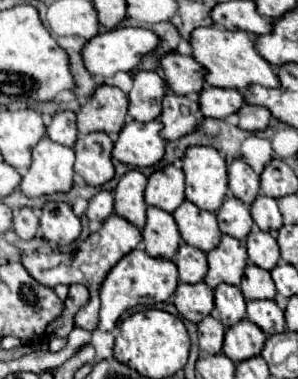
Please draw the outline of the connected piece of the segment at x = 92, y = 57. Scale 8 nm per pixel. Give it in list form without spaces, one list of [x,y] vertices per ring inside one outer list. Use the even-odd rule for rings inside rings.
[[[113,28],[113,30],[101,32],[101,34],[93,36],[91,40],[87,40],[83,50],[81,50],[81,58],[83,58],[85,68],[93,76],[109,78],[109,76],[113,76],[119,70],[131,72],[139,64],[139,60],[147,52],[151,52],[157,44],[159,44],[159,40],[157,40],[157,36],[151,30],[145,30],[145,28]]]

